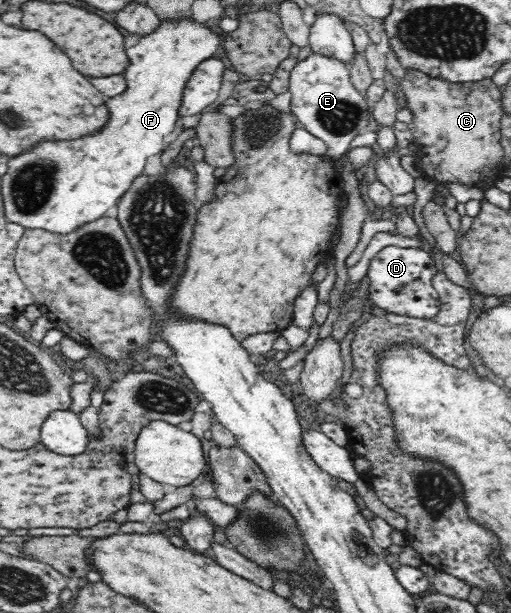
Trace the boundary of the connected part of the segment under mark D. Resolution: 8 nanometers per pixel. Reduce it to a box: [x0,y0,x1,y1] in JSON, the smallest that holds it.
[366,245,441,319]

